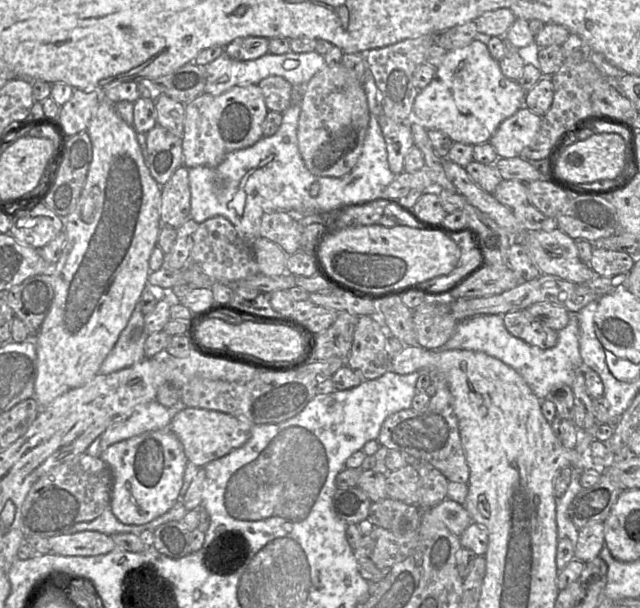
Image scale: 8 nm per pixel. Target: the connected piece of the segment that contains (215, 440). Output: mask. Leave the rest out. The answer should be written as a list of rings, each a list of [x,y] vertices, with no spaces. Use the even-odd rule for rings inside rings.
[[[187,407],[174,416],[169,430],[181,442],[188,461],[197,467],[204,467],[244,445],[250,438],[252,427],[248,421],[230,414]]]

